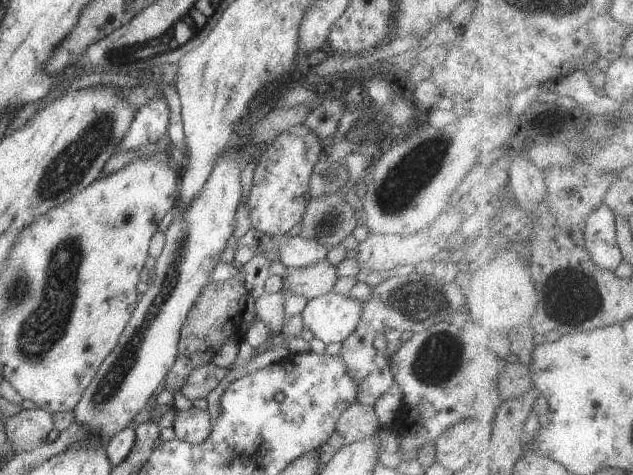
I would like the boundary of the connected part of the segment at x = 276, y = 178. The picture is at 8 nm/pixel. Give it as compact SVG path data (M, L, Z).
M294 124L282 130L274 138L274 142L268 144L254 170L246 205L252 228L274 237L286 235L289 230L302 222L311 199L309 181L322 150L316 132L308 130L304 124Z

